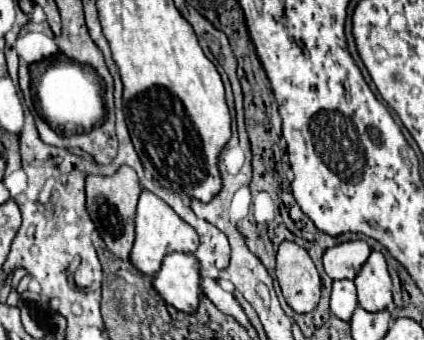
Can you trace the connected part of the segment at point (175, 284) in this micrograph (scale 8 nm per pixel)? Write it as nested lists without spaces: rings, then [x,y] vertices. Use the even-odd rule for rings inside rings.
[[[169,253],[161,265],[161,271],[155,275],[153,285],[157,293],[171,303],[175,309],[183,313],[195,313],[199,307],[199,297],[201,297],[201,273],[199,273],[199,261],[195,255],[187,253]]]

